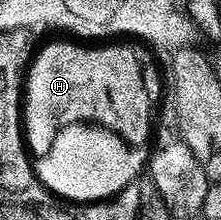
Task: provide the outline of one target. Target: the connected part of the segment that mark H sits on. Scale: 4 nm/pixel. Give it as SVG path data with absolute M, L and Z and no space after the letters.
M54 41L51 45L43 47L39 53L33 54L32 60L28 65L28 76L24 81L24 144L35 158L42 157L48 151L48 147L52 147L52 139L56 139L56 135L66 125L77 125L79 123L93 123L95 125L103 125L106 129L110 129L117 137L123 137L124 140L135 147L145 146L146 140L150 137L150 101L152 94L144 87L144 79L142 78L143 62L138 61L138 57L126 45L110 45L114 43L98 43L95 49L89 49L89 44L78 43L82 45L73 45L70 41Z

